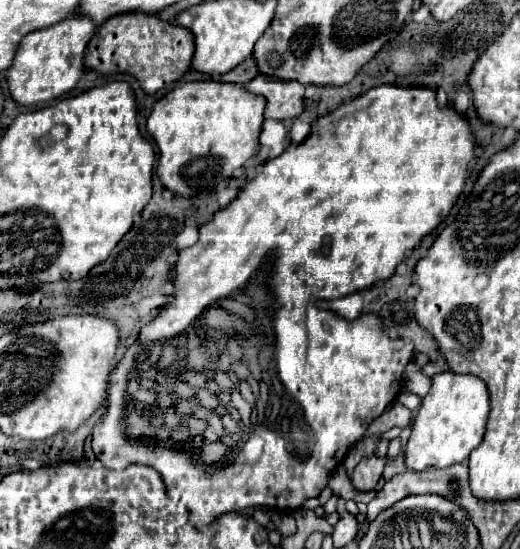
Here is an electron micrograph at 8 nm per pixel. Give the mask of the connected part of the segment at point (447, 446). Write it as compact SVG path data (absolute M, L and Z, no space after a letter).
M450 370L436 374L432 378L432 388L422 398L422 406L414 418L414 424L412 424L412 436L410 436L406 452L404 452L406 466L410 470L420 472L420 470L426 470L430 466L446 468L446 466L452 466L456 462L464 462L470 456L470 452L482 442L484 432L486 432L488 414L490 414L490 392L488 392L484 380L480 380L478 376L472 376L472 374L456 374Z

